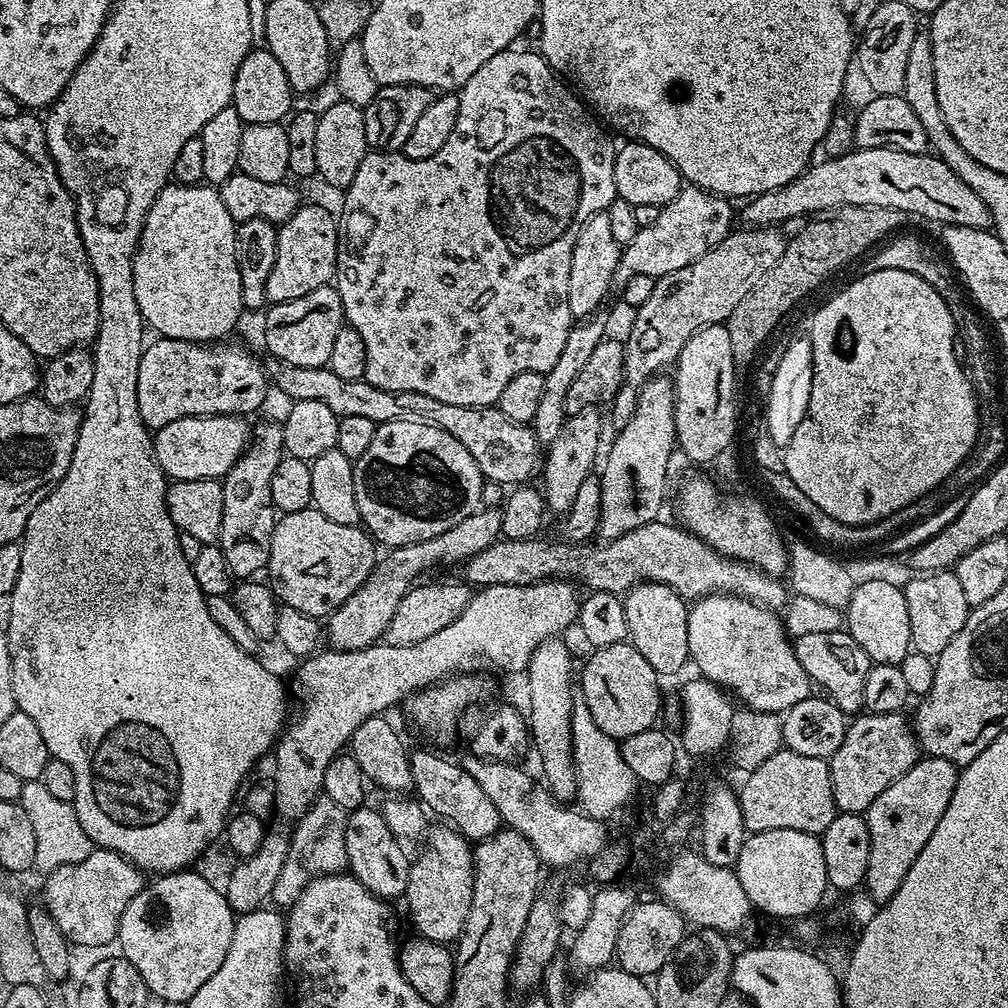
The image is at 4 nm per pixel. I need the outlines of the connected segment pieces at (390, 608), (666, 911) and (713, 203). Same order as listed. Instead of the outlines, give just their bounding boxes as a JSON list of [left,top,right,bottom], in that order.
[[326,507,502,652],[615,899,686,978],[614,185,734,286]]

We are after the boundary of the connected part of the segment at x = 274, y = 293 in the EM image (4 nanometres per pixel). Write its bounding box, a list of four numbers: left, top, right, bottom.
[266,204,340,305]

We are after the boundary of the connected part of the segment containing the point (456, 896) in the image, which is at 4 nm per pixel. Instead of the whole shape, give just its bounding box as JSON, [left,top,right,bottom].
[403,826,476,945]

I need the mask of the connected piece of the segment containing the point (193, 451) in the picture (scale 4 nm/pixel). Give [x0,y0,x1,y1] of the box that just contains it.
[152,416,250,481]

